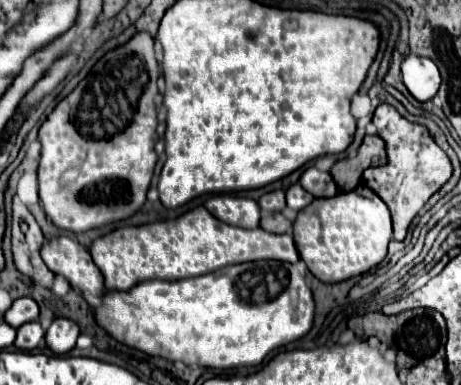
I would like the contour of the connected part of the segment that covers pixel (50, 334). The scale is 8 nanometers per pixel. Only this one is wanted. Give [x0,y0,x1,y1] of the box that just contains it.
[45,319,79,355]

